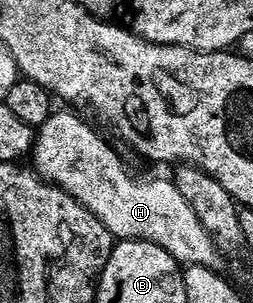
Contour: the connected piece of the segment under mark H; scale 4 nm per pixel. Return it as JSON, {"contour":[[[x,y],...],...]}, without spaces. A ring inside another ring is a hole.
{"contour":[[[54,112],[46,124],[38,128],[30,155],[31,165],[37,174],[53,186],[62,188],[78,204],[82,204],[112,233],[113,239],[149,242],[166,248],[181,267],[219,267],[220,249],[202,228],[194,208],[186,204],[175,181],[164,178],[135,178],[124,167],[120,154],[102,138],[92,126],[87,126],[78,115],[67,118]]]}

